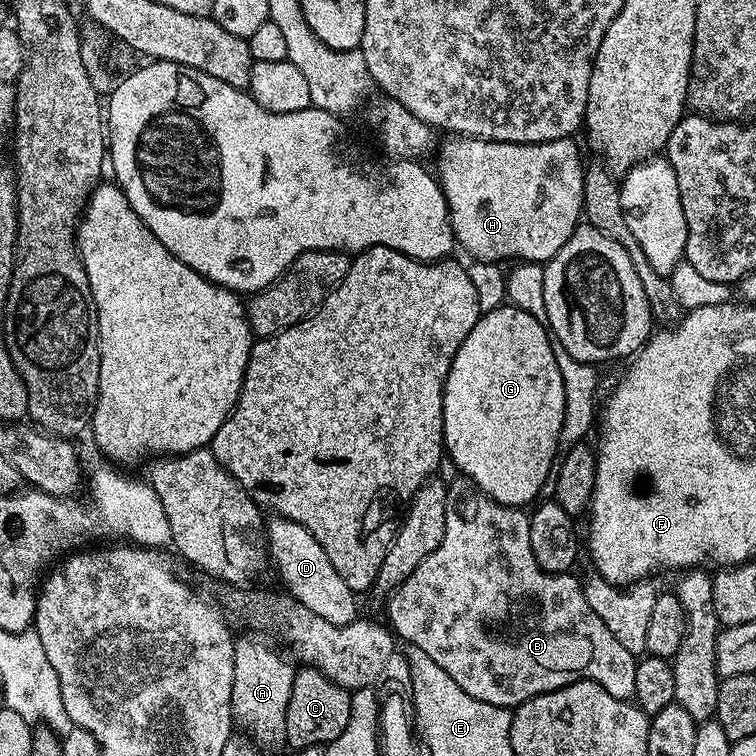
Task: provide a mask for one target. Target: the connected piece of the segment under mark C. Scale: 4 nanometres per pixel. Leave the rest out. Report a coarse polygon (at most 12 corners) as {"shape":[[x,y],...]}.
{"shape":[[311,666],[286,706],[289,749],[333,744],[352,692]]}

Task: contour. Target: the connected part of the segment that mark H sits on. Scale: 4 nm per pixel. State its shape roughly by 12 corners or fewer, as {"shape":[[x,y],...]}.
{"shape":[[453,135],[440,189],[473,261],[547,262],[584,210],[575,139]]}

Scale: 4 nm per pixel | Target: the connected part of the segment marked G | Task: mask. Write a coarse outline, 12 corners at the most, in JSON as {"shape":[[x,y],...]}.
{"shape":[[485,311],[444,384],[447,459],[524,508],[566,392],[545,321]]}

